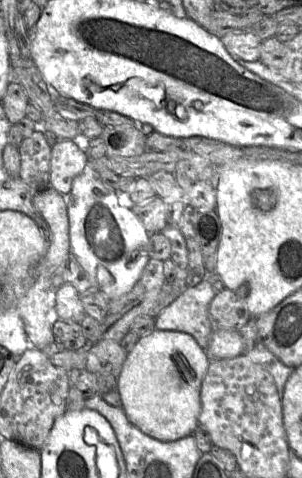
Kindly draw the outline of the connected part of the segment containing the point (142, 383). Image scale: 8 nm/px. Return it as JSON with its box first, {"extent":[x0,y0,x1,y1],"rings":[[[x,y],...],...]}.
{"extent":[116,329,209,441],"rings":[[[153,329],[142,335],[127,354],[116,383],[128,420],[161,441],[192,434],[198,424],[201,382],[209,361],[206,351],[187,333]]]}

